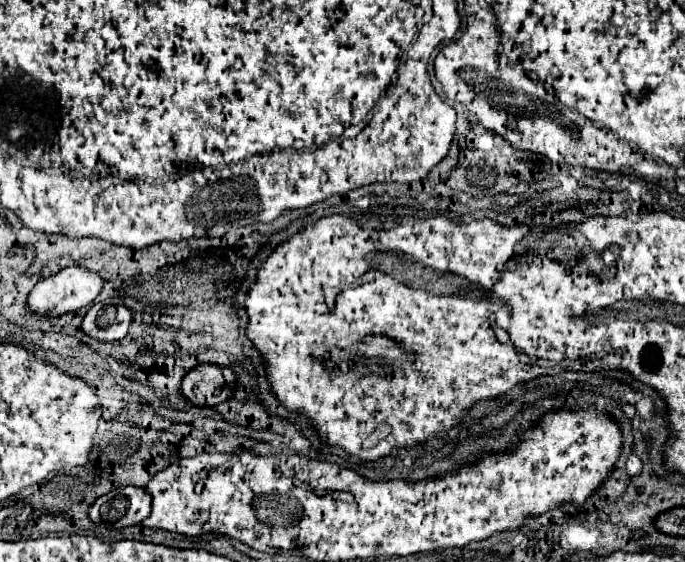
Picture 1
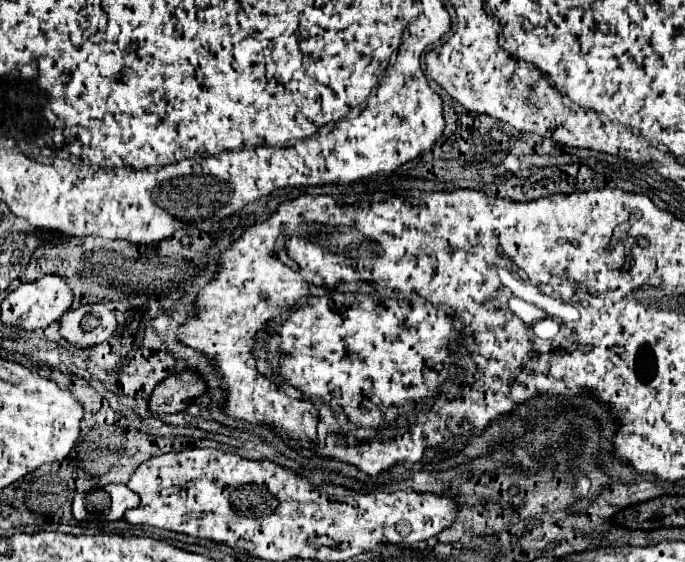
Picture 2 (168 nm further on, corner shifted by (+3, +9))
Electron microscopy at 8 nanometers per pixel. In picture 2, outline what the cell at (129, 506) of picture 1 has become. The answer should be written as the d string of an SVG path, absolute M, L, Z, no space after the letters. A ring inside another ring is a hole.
M107 484L105 488L75 494L73 498L73 516L77 520L85 520L89 516L97 516L99 520L121 520L125 510L137 508L139 498L125 484Z

